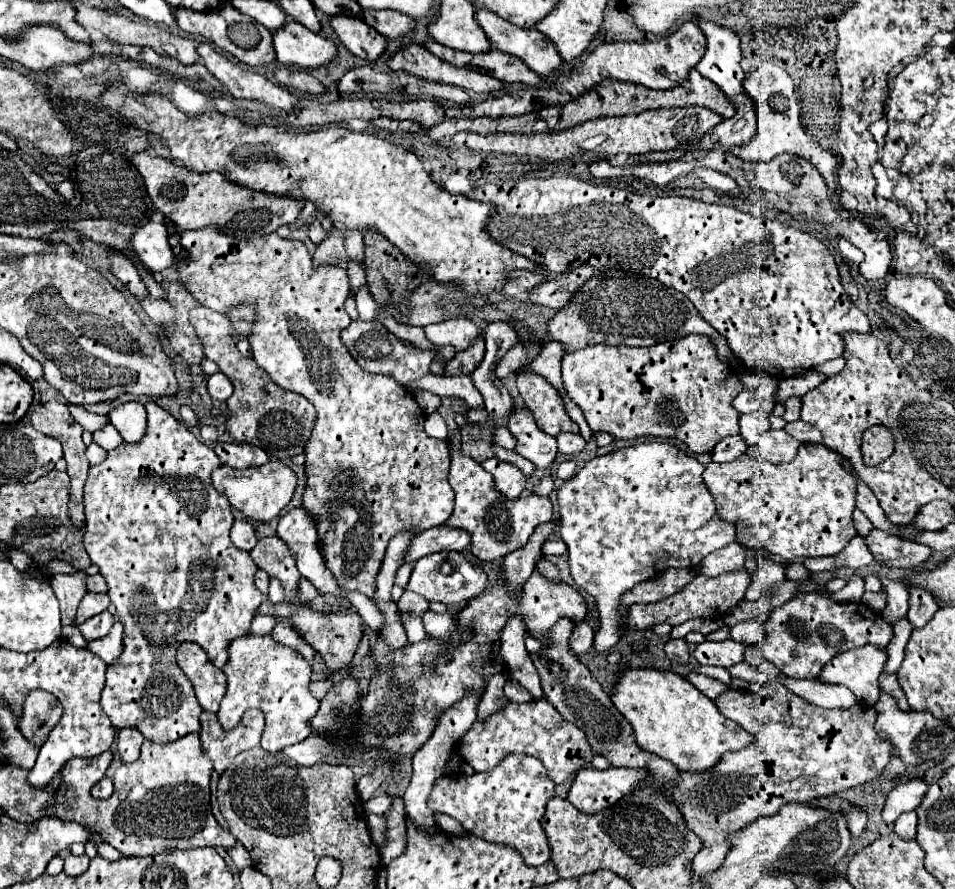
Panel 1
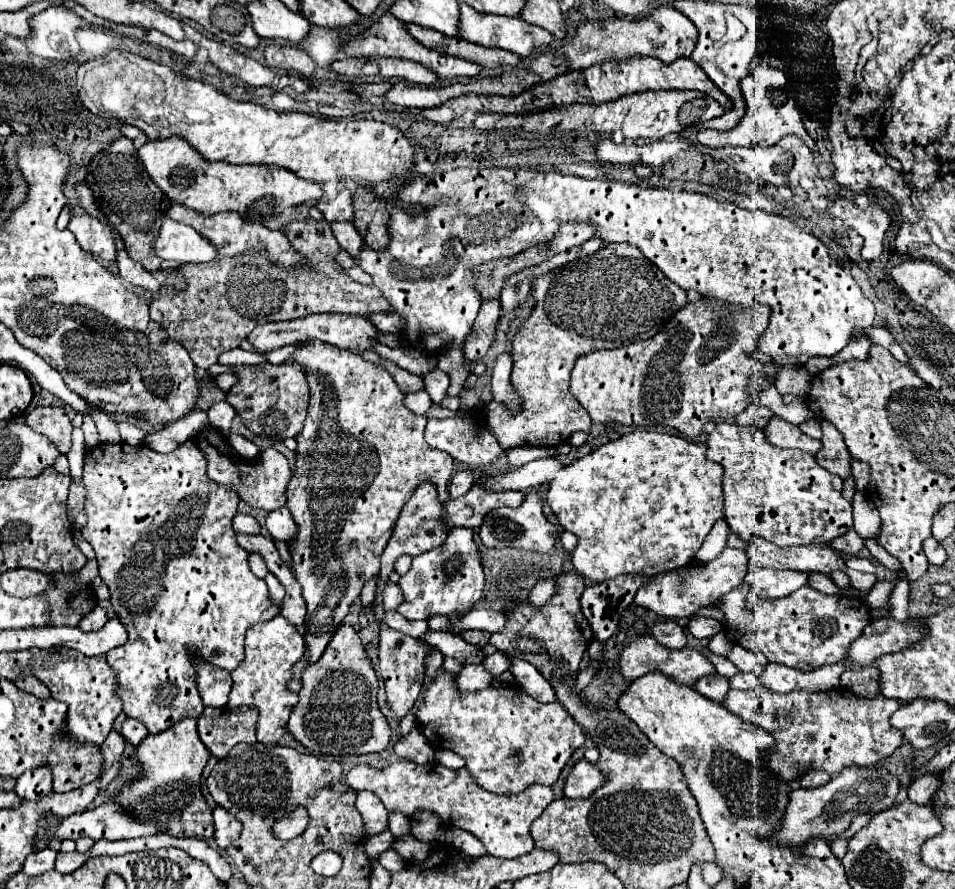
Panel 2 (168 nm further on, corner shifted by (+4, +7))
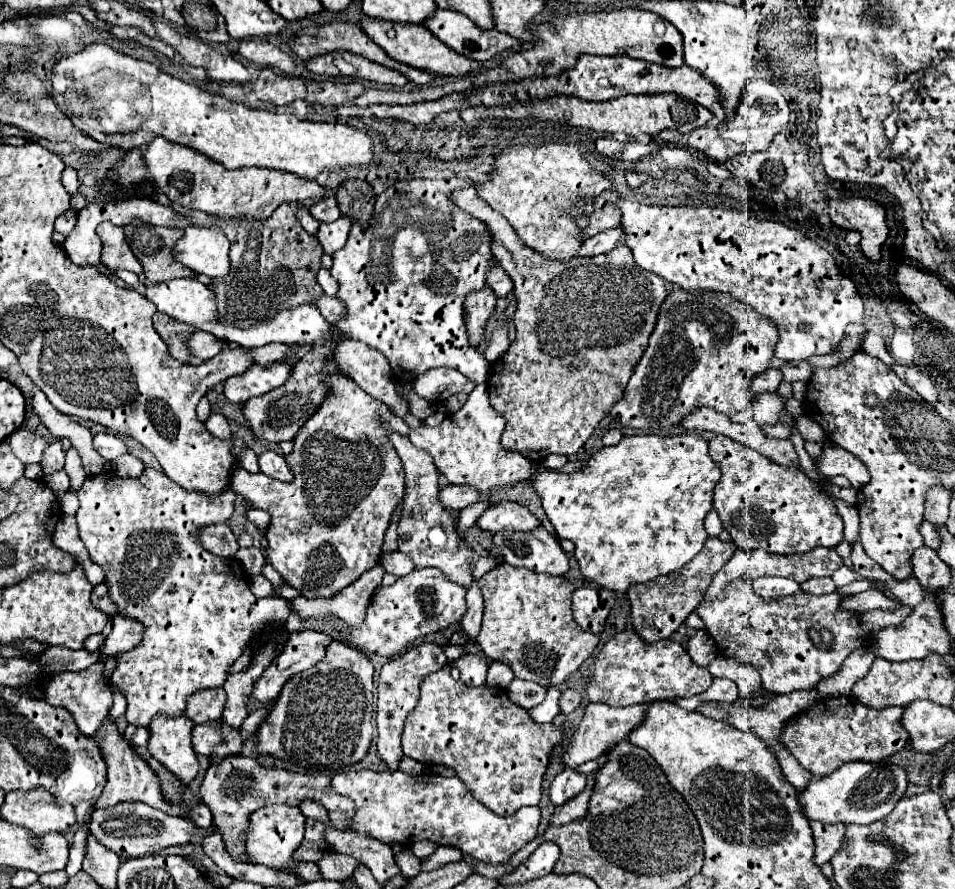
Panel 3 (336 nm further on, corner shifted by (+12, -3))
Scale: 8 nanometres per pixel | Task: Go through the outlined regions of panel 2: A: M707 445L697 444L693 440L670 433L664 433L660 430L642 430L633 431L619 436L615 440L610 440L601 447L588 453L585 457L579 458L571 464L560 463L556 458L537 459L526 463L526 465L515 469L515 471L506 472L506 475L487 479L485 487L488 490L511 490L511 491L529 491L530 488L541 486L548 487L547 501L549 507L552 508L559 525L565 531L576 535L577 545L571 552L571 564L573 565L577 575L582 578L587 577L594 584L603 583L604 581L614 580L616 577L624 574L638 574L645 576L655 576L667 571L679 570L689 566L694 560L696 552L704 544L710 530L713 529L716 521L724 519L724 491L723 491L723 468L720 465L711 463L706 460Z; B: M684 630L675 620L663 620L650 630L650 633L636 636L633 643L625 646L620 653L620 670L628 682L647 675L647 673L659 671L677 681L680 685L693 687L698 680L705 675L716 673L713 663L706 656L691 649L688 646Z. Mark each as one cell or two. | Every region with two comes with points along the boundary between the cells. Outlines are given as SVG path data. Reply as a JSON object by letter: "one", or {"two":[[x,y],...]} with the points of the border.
{"A":"one","B":{"two":[[650,633],[663,646],[668,648],[679,649],[686,646]]}}

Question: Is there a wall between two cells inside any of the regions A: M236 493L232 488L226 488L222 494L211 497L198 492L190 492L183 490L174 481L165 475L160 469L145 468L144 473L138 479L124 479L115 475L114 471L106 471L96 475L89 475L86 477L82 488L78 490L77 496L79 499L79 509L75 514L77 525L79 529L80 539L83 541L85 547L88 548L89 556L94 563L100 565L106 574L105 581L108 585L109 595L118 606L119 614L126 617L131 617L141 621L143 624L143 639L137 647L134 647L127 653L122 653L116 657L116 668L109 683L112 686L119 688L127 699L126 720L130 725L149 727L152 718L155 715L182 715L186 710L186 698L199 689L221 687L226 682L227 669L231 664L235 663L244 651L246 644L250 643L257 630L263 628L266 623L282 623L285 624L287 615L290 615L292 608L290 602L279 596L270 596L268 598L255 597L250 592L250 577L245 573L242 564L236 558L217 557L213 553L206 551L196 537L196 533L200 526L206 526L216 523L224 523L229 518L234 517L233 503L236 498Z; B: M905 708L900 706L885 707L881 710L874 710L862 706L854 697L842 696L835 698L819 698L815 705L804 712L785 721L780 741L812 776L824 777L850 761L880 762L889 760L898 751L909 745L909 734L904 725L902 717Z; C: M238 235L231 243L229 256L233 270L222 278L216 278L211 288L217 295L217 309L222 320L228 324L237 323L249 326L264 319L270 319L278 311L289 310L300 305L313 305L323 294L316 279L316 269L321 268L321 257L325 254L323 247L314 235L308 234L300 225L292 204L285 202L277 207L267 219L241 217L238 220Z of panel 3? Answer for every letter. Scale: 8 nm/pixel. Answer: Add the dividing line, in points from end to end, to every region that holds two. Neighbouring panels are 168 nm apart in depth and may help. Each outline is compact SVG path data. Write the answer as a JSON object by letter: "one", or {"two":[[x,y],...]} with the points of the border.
{"A":"one","B":"one","C":"one"}

